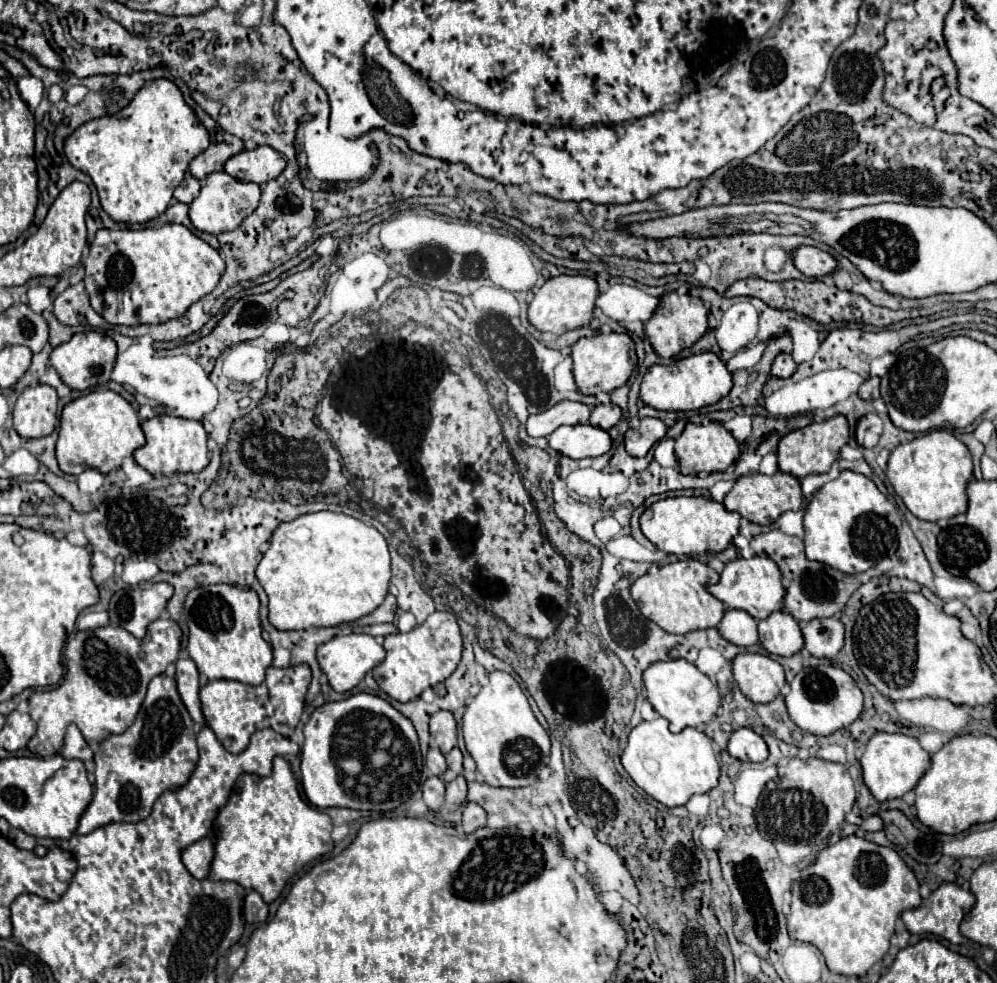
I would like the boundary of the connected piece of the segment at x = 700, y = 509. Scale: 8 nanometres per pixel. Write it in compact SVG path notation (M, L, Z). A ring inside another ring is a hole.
M677 496L665 498L651 504L641 514L641 532L663 552L677 556L721 552L739 532L741 516L737 512L727 512L723 504L703 498L703 496Z

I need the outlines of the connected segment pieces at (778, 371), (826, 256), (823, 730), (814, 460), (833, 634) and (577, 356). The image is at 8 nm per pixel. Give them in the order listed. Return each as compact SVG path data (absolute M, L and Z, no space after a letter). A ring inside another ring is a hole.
M779 354L779 356L775 358L775 362L773 362L771 374L777 376L777 378L789 378L789 376L795 374L795 370L797 370L795 360L793 360L789 354Z
M799 246L791 254L793 254L791 258L793 258L795 268L809 278L825 276L825 274L833 272L837 266L835 258L829 252L823 252L815 246Z
M819 664L815 668L803 668L791 682L791 692L785 696L785 704L791 720L801 728L817 736L833 734L839 728L853 724L863 710L863 692L855 680L839 666Z
M833 416L829 420L823 420L819 424L809 424L807 428L799 428L795 432L789 432L779 440L777 458L779 458L779 470L793 474L797 478L803 478L807 474L821 474L829 472L831 464L837 460L841 446L849 440L849 426L843 416Z
M817 618L801 628L805 648L817 658L833 658L843 648L845 628L839 618Z
M597 332L591 338L579 338L573 346L571 346L571 358L573 358L573 376L575 382L579 386L579 390L583 394L599 394L599 392L611 392L619 386L623 386L629 376L633 374L635 368L635 344L631 340L629 334L617 334L617 332L609 332L609 334L601 334Z

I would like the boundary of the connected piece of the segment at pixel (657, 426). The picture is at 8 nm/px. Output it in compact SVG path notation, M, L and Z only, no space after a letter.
M643 418L637 428L625 432L625 448L631 456L645 456L649 448L665 438L667 426L659 418Z

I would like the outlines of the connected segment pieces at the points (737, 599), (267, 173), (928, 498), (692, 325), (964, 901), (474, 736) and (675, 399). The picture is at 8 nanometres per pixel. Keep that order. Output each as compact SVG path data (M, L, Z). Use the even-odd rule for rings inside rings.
M753 556L753 558L735 558L725 564L725 570L721 572L721 580L709 588L709 592L719 598L725 606L745 610L753 618L761 620L767 618L771 612L779 608L785 596L785 588L781 584L781 572L779 566L767 558L767 556Z
M257 146L253 150L243 150L225 164L225 172L243 182L265 184L275 180L287 166L287 160L281 152L271 146Z
M929 430L911 442L899 444L887 462L887 480L911 514L937 522L967 510L967 482L973 478L973 462L967 446L947 430Z
M667 292L659 308L653 312L651 320L645 324L645 336L649 338L653 350L661 358L673 358L677 356L683 348L689 348L697 338L701 338L707 332L707 308L701 298L693 298L689 294L677 294L677 292Z
M945 882L941 884L927 900L923 900L923 904L919 908L913 908L913 910L905 910L903 912L903 922L907 926L909 932L913 934L937 934L937 936L943 936L945 940L949 940L951 944L972 944L977 946L976 943L969 940L969 938L963 938L961 932L959 932L959 924L963 920L963 916L967 912L971 912L975 904L975 896L969 892L969 890L963 890L961 886L957 884L951 884L951 882Z
M495 670L487 676L487 684L467 706L463 716L463 736L465 746L477 764L477 770L483 774L489 786L529 786L537 780L537 768L549 760L551 740L545 728L533 716L519 684L507 672Z
M699 352L679 358L669 366L651 366L641 382L641 400L657 410L697 410L719 402L729 394L733 376L715 352Z

